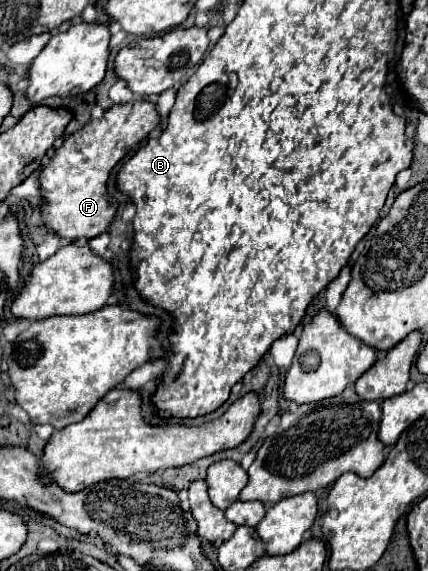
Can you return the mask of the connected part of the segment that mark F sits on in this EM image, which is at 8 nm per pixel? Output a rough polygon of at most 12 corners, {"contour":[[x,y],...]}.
{"contour":[[155,103],[113,105],[41,171],[61,237],[109,231],[113,167],[159,125]]}

